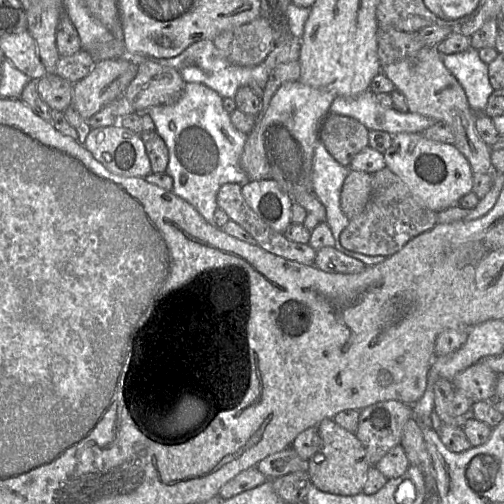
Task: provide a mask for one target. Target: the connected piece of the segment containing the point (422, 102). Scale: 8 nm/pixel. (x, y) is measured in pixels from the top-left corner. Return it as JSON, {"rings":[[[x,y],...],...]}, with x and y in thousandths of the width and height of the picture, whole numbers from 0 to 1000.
{"rings":[[[841,93],[821,109],[756,133],[756,143],[804,190],[812,222],[889,246],[901,264],[901,290],[931,319],[938,343],[976,341],[974,298],[946,266],[944,224],[937,218],[923,181],[883,133],[865,93]]]}

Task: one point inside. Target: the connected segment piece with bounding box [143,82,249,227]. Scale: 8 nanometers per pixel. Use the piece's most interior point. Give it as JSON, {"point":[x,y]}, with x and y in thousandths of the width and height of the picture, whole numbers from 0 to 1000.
{"point":[405,292]}

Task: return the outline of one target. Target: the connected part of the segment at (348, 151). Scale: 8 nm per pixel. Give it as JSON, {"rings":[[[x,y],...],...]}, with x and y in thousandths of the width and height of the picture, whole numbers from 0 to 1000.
{"rings":[[[655,222],[637,242],[633,280],[673,325],[690,331],[698,315],[732,290],[732,258],[704,234]]]}

